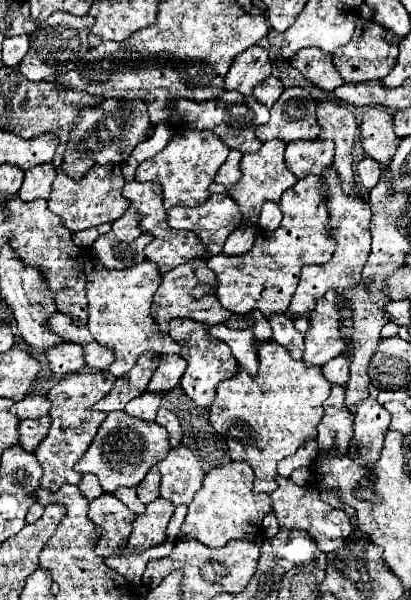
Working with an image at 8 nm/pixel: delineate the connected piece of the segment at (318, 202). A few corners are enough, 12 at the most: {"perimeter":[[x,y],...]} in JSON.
{"perimeter":[[322,177],[280,201],[276,231],[244,257],[208,259],[240,315],[286,313],[310,263],[330,261]]}

